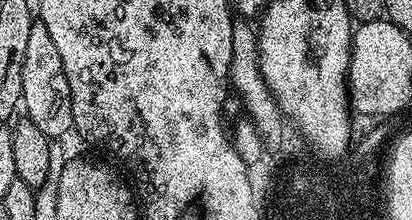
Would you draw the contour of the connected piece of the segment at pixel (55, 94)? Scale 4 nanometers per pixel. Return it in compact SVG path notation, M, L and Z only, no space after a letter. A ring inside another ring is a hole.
M35 23L28 31L28 44L24 50L24 71L22 72L21 108L26 109L25 116L46 137L60 136L64 131L74 127L72 115L72 91L68 87L68 75L64 75L64 63L60 63L60 51L56 51L56 43L52 35L48 35L48 27Z

